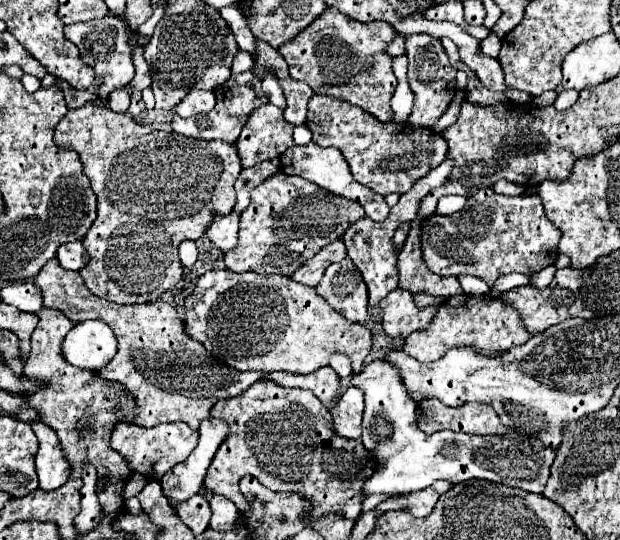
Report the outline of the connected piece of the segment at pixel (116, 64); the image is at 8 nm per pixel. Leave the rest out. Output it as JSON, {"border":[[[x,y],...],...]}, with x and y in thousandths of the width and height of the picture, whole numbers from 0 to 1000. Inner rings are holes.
{"border":[[[165,33],[165,37],[148,37],[148,41],[126,41],[103,48],[103,67],[126,85],[129,107],[139,122],[152,130],[152,163],[145,167],[123,167],[116,159],[97,159],[106,181],[110,200],[129,200],[139,189],[148,189],[152,196],[168,196],[174,200],[174,174],[181,167],[206,159],[206,152],[216,144],[216,119],[213,119],[213,96],[210,96],[210,59],[203,48],[187,37],[187,33]]]}

